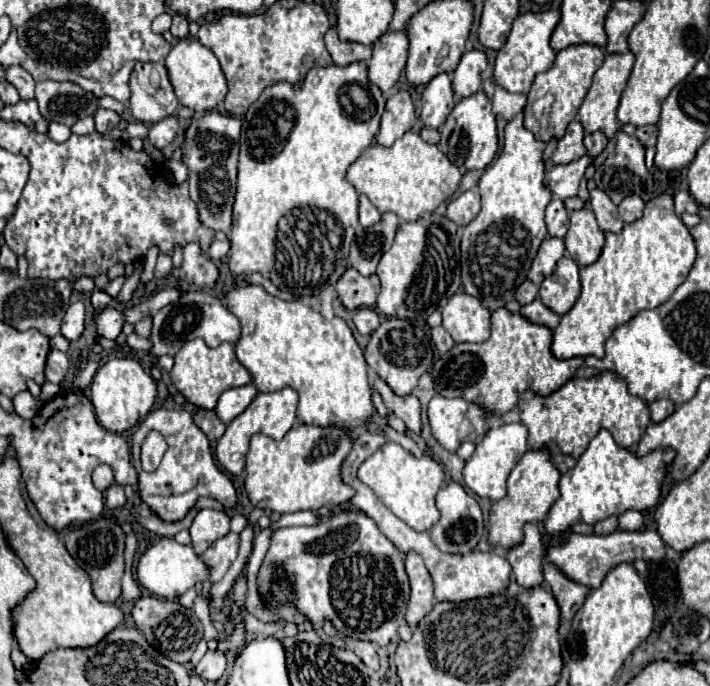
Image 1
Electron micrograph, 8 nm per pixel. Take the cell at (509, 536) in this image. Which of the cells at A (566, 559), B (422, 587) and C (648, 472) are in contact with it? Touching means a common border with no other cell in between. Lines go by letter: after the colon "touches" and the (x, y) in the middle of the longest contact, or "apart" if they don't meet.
A: apart
B: apart
C: touches (556, 501)

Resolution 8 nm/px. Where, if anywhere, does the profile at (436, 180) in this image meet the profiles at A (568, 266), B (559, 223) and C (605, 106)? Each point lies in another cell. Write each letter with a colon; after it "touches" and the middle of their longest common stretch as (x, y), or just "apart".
A: apart
B: apart
C: apart

